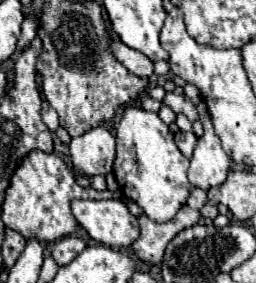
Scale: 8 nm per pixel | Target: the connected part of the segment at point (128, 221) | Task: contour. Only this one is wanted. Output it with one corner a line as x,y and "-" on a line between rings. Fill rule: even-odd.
76,199
72,201
72,213
96,243
108,245
112,249
130,247
140,237
138,219
122,201

